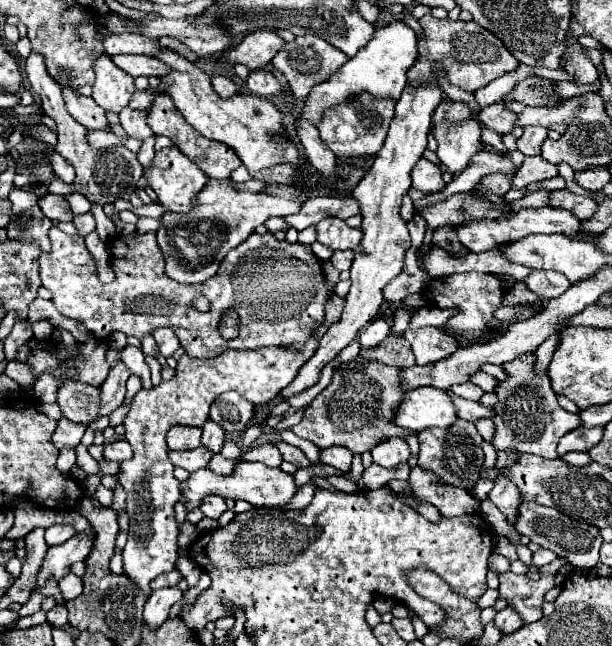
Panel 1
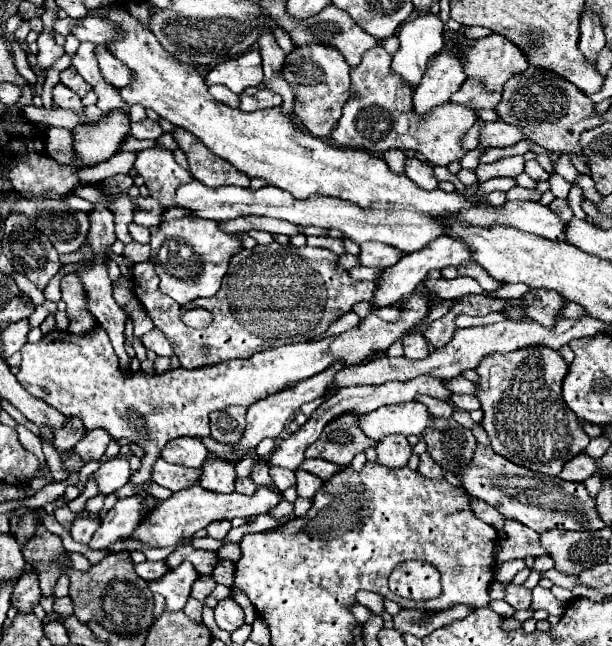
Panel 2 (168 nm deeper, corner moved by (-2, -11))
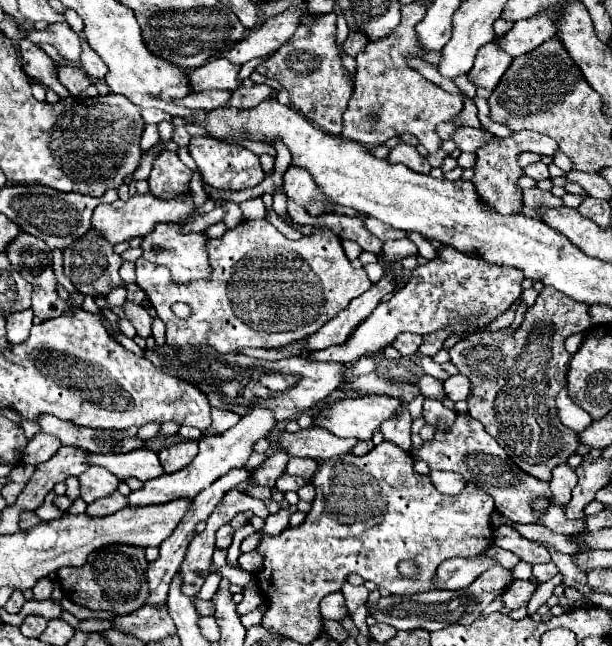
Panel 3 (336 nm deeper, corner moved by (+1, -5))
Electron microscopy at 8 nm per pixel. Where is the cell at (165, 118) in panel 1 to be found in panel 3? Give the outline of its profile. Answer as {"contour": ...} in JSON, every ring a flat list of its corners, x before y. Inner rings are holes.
{"contour":[[195,136,189,144,189,152,193,156,193,160,197,162,197,166,201,168,203,180,207,184,211,184,213,188,221,188,221,190,245,190,245,188,253,188,257,184,261,184,265,180,265,172,261,168,259,156,253,154,251,150,237,146,237,144,225,144,219,142,215,138,203,138,203,136]]}

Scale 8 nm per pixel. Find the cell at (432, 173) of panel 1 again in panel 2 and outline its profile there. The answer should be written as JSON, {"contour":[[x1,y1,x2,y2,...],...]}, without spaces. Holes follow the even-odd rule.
{"contour":[[408,158,406,176,424,190,436,190,438,188,438,180,434,178,432,168,426,162,418,160,418,158]]}

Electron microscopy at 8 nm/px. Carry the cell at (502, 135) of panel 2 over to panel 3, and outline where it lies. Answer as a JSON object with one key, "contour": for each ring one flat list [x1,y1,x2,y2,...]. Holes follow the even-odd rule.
{"contour":[[455,128,455,132,451,134,451,140,461,152,473,152,477,150,477,146,481,146,481,142,489,142,489,138,493,138,491,132,477,128]]}

